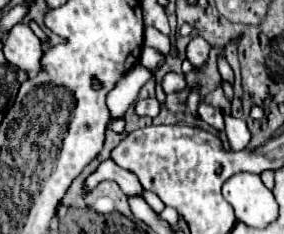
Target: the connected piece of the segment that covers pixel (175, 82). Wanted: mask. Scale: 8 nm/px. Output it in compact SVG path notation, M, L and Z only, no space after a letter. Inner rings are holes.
M167 74L165 80L163 80L163 90L169 94L169 92L183 92L187 88L187 82L185 82L185 76L179 76L179 74Z

